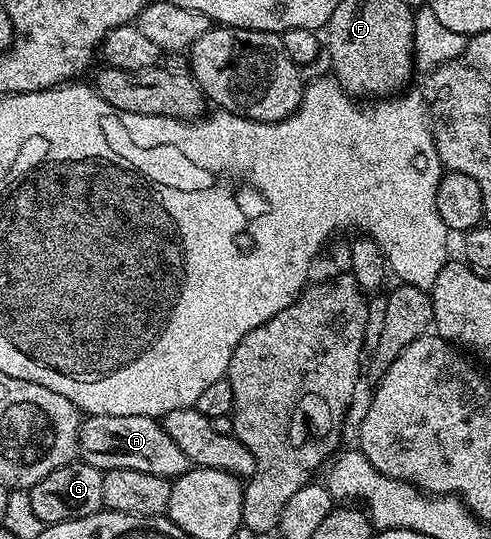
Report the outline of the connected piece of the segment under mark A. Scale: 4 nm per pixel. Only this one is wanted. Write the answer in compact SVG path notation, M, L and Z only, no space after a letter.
M147 414L88 415L79 429L80 459L97 469L130 468L139 472L153 472L155 476L171 480L190 469L191 463L167 432L162 423Z

